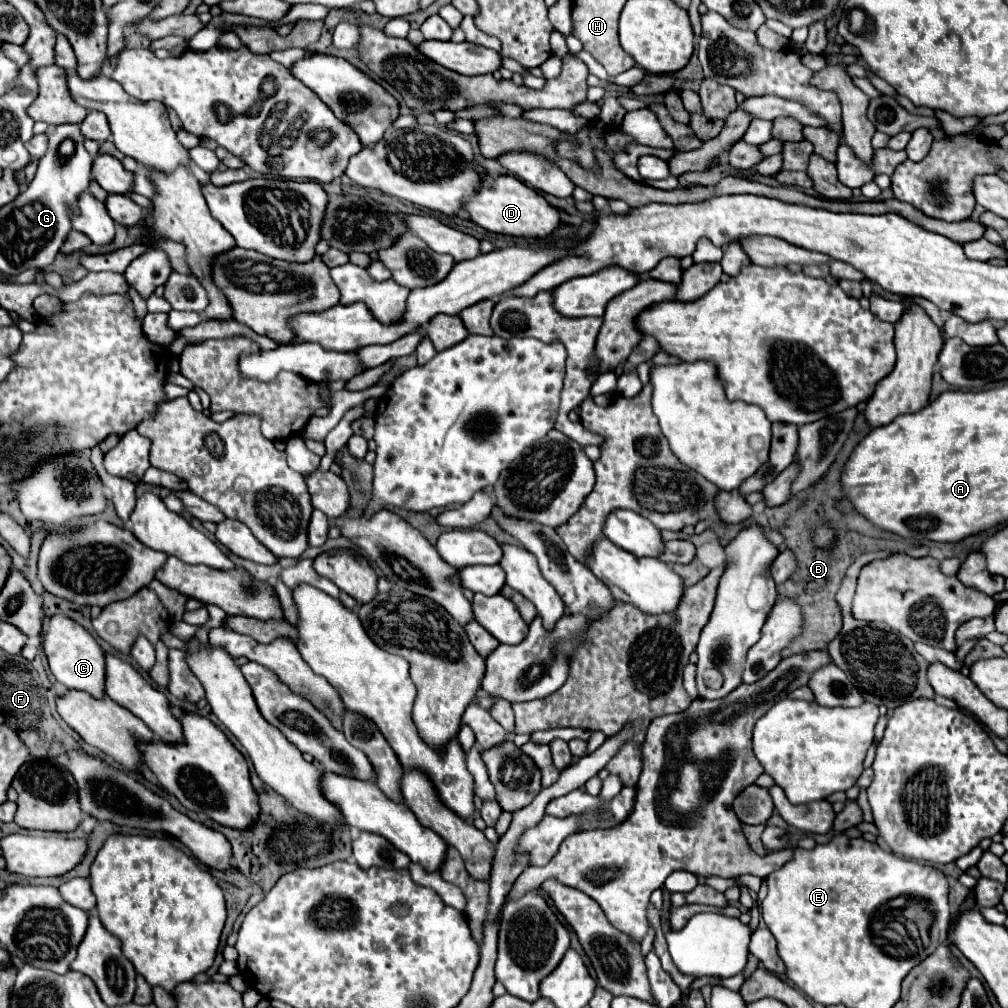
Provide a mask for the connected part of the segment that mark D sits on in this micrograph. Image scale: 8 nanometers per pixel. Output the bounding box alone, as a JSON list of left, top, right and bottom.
[464,174,562,238]

